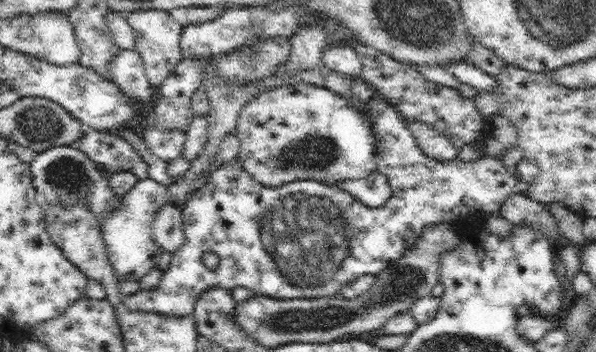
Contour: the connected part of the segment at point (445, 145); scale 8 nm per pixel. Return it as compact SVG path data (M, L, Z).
M422 121L412 122L410 128L418 146L428 157L441 161L457 159L459 150L438 128Z

